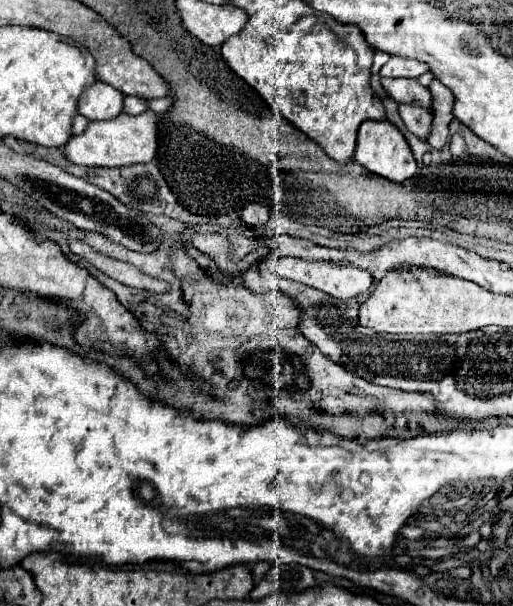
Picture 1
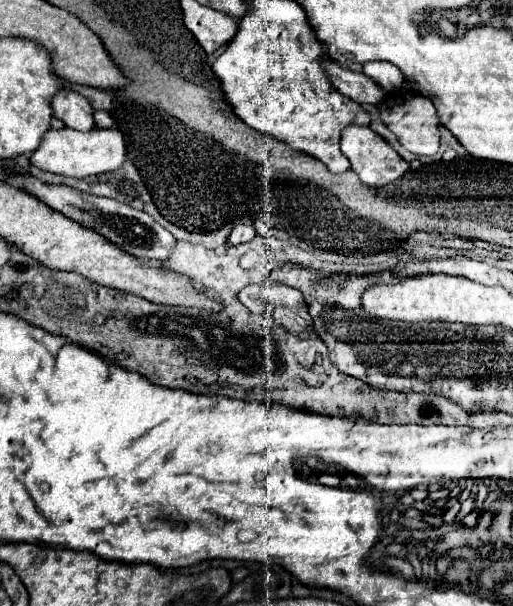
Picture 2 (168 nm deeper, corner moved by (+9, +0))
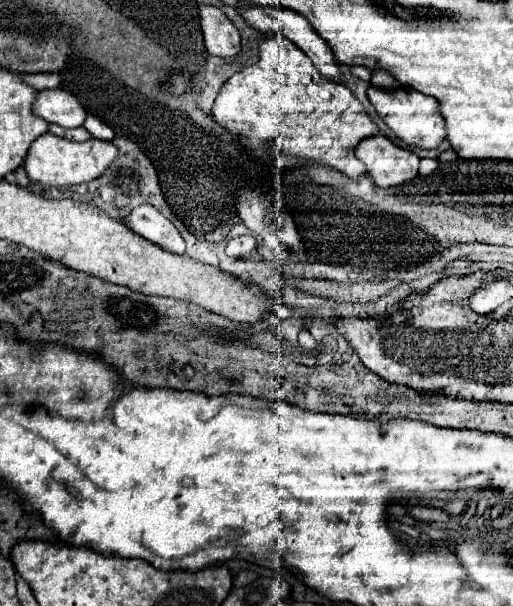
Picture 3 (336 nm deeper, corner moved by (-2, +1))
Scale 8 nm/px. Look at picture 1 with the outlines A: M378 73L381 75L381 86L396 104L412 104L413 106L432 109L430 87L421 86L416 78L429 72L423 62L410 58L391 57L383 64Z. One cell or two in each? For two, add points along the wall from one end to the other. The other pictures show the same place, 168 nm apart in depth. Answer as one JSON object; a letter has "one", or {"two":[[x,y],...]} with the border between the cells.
{"A":{"two":[[382,77],[399,78],[415,79]]}}

